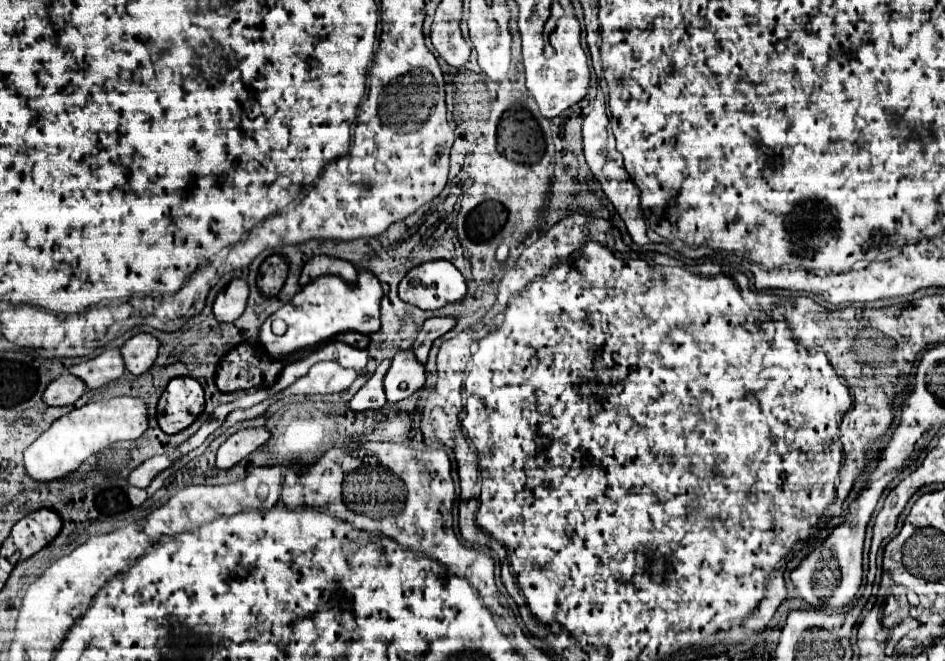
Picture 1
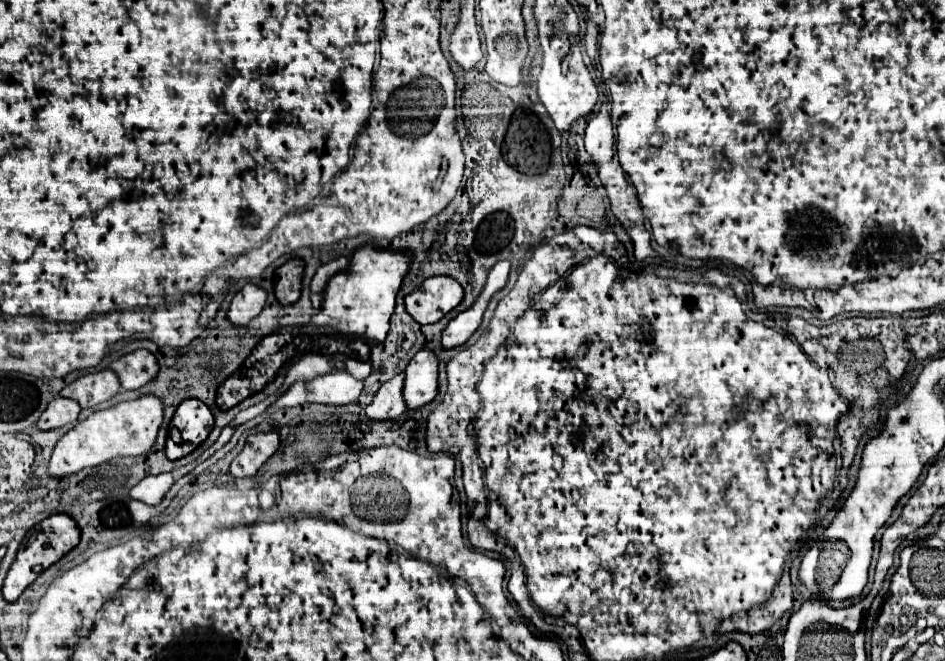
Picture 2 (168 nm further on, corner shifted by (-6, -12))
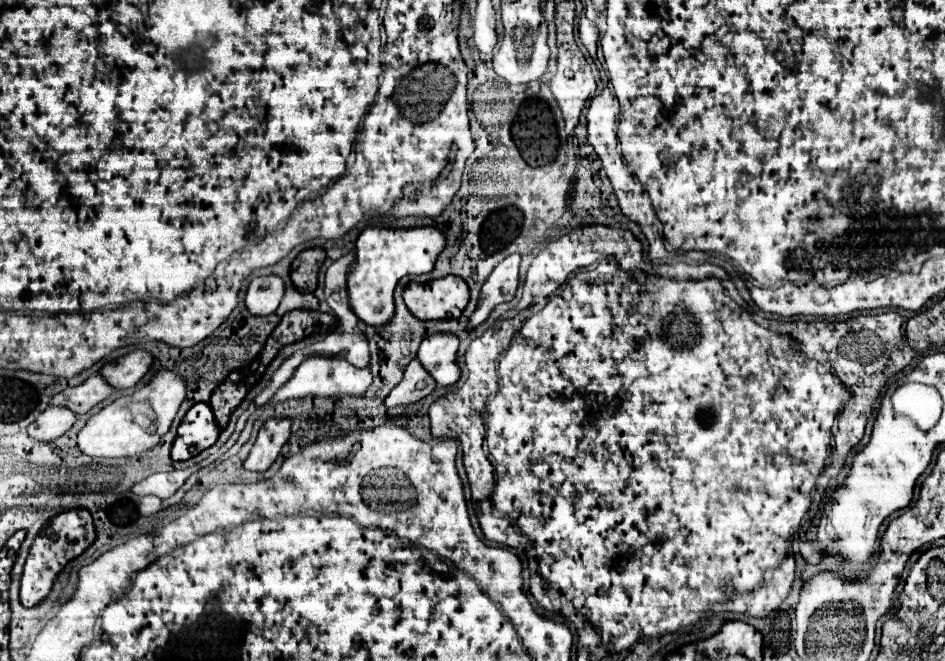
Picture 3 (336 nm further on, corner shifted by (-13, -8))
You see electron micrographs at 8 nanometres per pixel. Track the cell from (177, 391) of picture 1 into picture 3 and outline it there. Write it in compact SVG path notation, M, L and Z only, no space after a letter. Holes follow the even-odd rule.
M196 403L182 419L172 445L172 459L186 461L216 443L220 427L208 403Z

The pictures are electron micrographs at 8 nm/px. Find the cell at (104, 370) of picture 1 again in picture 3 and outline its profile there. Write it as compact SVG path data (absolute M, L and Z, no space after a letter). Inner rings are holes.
M94 375L94 377L86 379L82 385L68 387L66 391L54 395L50 405L68 407L76 415L82 415L82 413L88 413L100 401L104 401L112 391L114 389L106 383L106 379L102 375Z

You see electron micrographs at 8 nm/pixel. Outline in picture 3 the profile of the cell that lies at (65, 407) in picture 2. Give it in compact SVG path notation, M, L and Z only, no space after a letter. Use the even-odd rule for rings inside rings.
M48 407L30 427L28 435L40 443L62 437L76 421L76 415L66 407Z

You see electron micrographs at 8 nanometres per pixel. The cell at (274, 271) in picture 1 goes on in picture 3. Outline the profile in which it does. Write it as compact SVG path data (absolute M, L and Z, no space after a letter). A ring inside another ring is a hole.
M316 247L316 249L306 249L302 251L294 263L292 263L292 281L296 285L296 289L300 289L302 293L312 293L318 285L318 271L320 265L326 259L326 251Z

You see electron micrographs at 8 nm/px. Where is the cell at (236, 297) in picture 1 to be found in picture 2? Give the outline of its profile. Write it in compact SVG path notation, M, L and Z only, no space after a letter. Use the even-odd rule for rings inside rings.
M247 283L231 301L231 307L229 307L229 313L227 313L227 319L233 323L233 325L247 325L253 317L257 317L265 305L265 297L267 293L253 285L253 283Z

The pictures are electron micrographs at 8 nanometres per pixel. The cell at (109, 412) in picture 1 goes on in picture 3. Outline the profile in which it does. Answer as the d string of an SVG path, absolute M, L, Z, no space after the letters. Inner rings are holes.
M158 371L148 385L132 395L118 397L100 413L92 415L78 435L78 447L90 457L132 457L152 449L168 433L178 407L186 399L184 379L172 371Z

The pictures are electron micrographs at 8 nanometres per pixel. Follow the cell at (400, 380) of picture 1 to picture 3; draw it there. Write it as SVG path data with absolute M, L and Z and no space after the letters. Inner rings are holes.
M434 333L420 345L418 359L438 385L454 385L460 379L460 367L456 365L458 337L452 333Z

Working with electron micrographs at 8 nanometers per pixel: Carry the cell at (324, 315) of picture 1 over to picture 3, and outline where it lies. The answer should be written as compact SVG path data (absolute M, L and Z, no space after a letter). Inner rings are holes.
M366 227L356 241L356 263L348 275L350 305L358 319L366 325L380 327L394 315L394 287L410 273L432 271L436 257L444 251L446 237L436 227L410 227L410 229L388 229L388 227Z

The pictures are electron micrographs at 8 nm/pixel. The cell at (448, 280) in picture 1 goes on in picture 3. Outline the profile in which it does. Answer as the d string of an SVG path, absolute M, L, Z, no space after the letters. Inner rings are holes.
M444 277L428 283L412 281L404 289L404 303L418 319L448 319L460 317L470 299L464 279Z

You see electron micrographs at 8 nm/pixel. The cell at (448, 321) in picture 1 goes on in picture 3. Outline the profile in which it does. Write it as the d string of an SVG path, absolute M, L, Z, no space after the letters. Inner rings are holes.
M516 253L506 257L500 265L496 265L488 281L482 285L478 309L472 313L468 329L474 329L480 323L484 323L496 305L514 299L518 289L518 267L520 267L520 255Z

